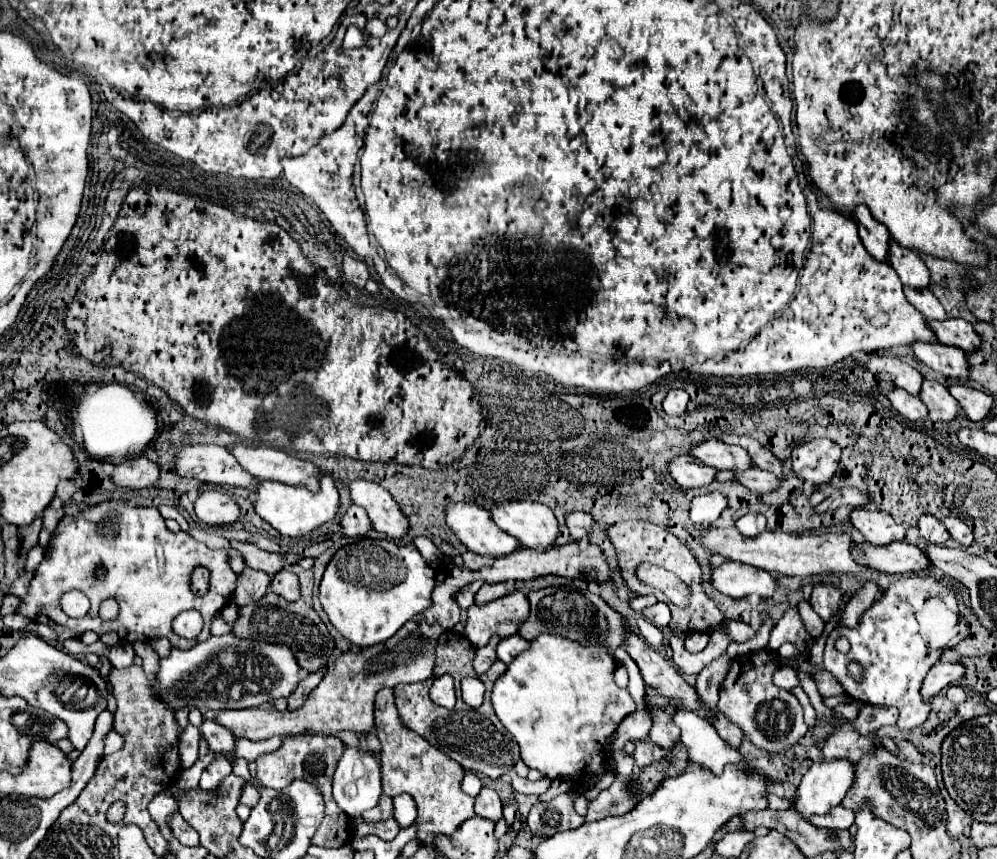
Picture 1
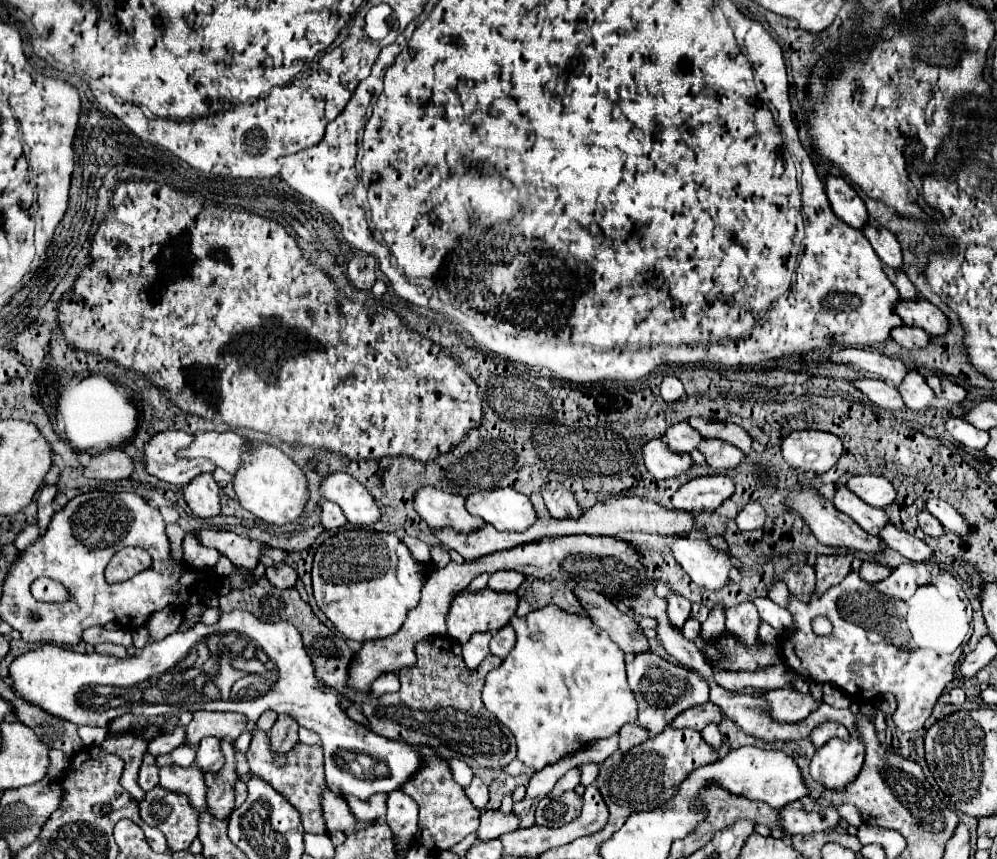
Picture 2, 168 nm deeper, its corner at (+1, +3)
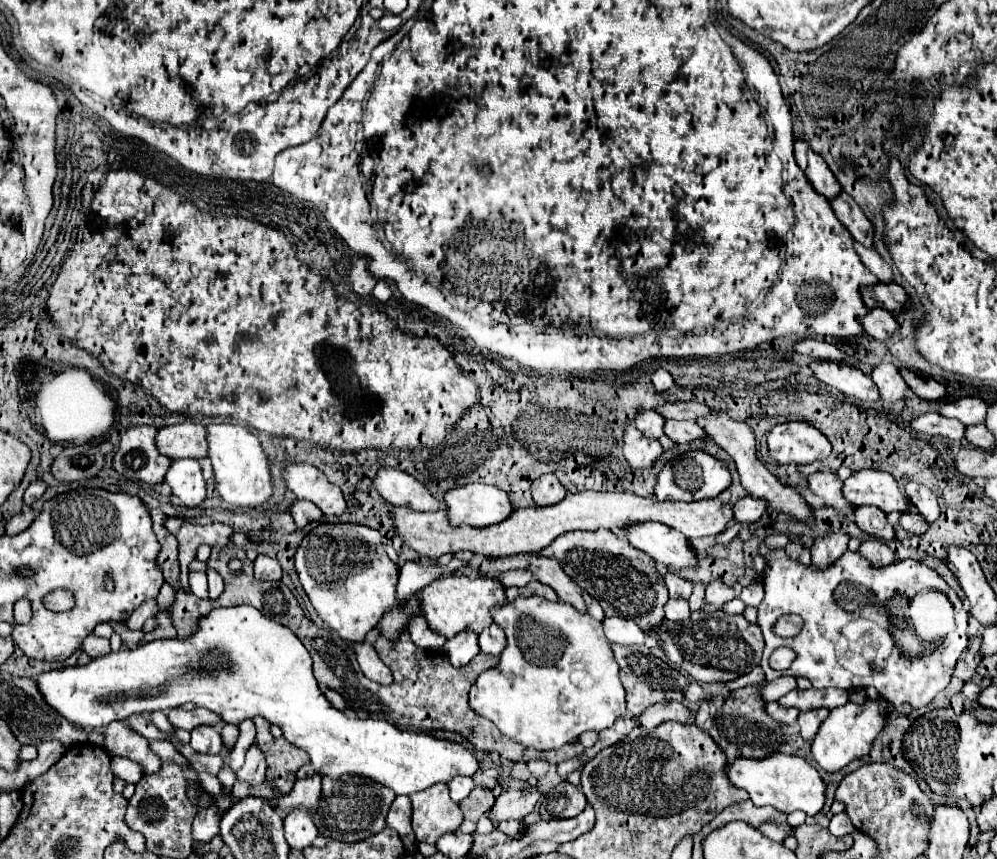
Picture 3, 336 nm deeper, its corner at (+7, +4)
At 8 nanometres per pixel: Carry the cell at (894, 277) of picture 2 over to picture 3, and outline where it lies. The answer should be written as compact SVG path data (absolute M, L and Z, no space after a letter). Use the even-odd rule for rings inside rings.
M855 243L855 249L857 249L863 265L865 265L873 275L877 275L881 283L893 283L893 271L891 271L891 267L883 261L883 257L881 257L875 249L861 247L859 243Z

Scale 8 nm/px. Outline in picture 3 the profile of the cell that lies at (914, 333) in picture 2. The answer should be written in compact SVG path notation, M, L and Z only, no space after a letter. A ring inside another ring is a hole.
M871 309L869 315L865 315L865 333L871 335L877 341L887 341L895 331L899 331L899 323L889 311Z

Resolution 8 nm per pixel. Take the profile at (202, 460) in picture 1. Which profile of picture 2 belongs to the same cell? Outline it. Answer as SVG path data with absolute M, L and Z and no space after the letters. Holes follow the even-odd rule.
M165 430L151 436L143 446L143 466L151 476L175 484L185 486L195 476L203 472L213 472L215 466L207 458L179 458L175 452L191 444L191 434L181 430Z

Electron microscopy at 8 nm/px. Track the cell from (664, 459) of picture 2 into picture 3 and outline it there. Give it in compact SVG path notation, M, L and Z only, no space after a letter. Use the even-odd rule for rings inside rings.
M635 425L625 427L623 441L625 441L625 445L623 445L625 459L629 461L629 465L633 469L647 469L647 467L655 465L665 451L659 441L647 439Z

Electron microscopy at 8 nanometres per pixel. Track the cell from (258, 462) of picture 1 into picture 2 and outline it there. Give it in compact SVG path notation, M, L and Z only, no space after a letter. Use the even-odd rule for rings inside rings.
M195 432L193 442L179 452L179 456L187 458L207 458L211 460L217 468L233 474L243 456L243 442L245 438L239 436L237 432Z

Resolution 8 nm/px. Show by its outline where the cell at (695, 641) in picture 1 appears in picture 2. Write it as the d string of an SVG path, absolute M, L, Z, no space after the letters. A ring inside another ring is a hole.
M689 616L689 618L685 620L685 624L683 624L681 632L683 632L683 636L685 636L685 638L695 640L695 638L701 634L701 624L699 624L699 620L695 620L693 616Z

